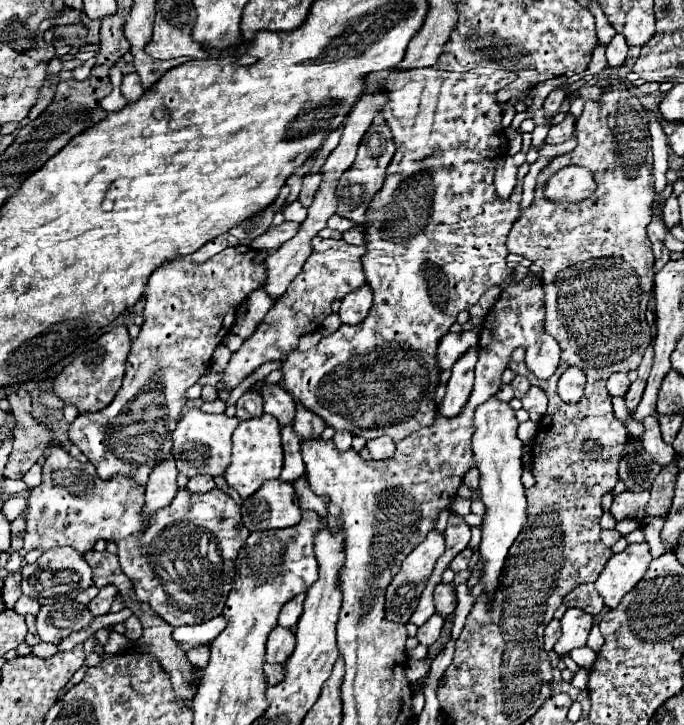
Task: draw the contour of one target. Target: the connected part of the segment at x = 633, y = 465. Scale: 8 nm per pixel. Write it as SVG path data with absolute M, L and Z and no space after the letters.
M628 435L618 467L620 481L624 481L628 491L648 491L652 487L652 479L656 479L656 475L662 471L652 457L638 457L640 451L640 441Z

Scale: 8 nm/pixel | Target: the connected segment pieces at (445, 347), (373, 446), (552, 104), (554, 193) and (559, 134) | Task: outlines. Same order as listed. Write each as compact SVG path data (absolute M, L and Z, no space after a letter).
M458 331L458 333L446 333L438 345L438 365L440 369L450 369L464 351L478 345L478 333L474 331Z
M378 437L368 441L368 451L372 455L372 459L388 459L394 455L394 441L388 437Z
M556 89L556 91L552 91L552 93L546 97L542 109L544 109L544 111L556 111L556 109L562 105L564 97L566 97L566 91L564 91L564 89Z
M566 167L549 179L544 195L550 200L566 199L572 203L580 203L592 197L592 191L596 191L596 181L592 179L592 173L588 169Z
M566 115L566 119L562 121L562 123L558 123L558 125L552 125L550 127L550 133L548 133L548 137L546 137L546 141L544 143L550 143L550 145L558 145L558 143L564 143L564 141L568 141L570 137L572 137L572 133L574 133L574 123L576 123L576 119L574 119L574 115Z

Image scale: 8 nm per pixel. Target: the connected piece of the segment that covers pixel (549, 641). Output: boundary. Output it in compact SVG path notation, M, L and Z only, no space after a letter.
M552 619L544 631L544 649L552 651L552 647L556 645L556 641L560 639L560 621Z

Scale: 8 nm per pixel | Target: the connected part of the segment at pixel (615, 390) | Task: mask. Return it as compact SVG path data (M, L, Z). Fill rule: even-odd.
M614 373L608 379L608 393L612 397L624 397L628 393L628 387L630 387L630 379L626 373Z

